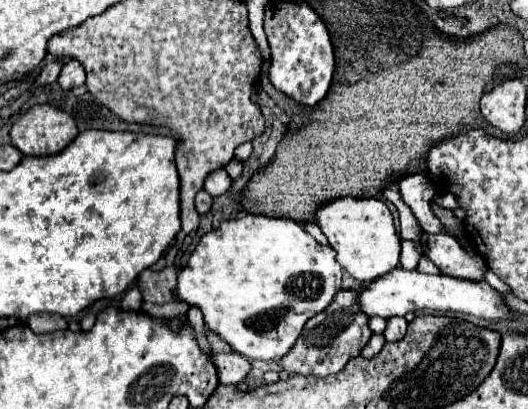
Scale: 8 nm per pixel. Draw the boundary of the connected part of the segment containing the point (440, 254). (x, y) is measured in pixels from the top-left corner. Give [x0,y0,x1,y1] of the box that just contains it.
[421,233,487,279]

